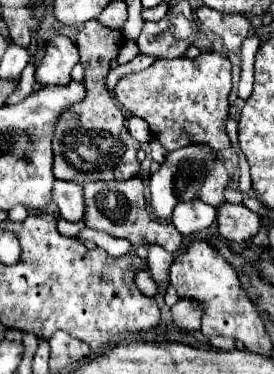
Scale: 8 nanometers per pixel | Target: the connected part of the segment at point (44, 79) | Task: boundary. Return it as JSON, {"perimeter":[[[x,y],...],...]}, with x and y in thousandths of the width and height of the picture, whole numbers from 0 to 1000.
{"perimeter":[[[204,94],[168,120],[168,147],[131,179],[131,217],[146,227],[241,227],[255,190],[285,168],[285,126],[234,94]]]}

